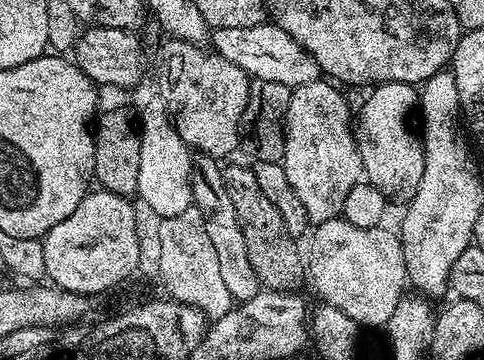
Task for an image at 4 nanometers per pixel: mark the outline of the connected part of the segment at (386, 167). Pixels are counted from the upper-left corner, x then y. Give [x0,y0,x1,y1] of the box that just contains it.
[374,81,424,205]

